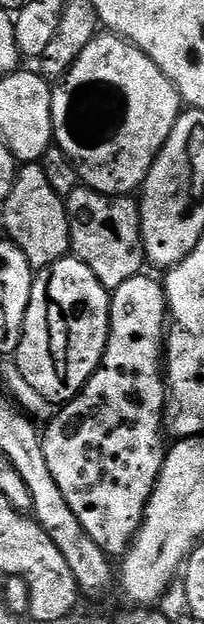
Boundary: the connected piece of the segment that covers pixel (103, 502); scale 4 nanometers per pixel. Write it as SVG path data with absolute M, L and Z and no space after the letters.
M144 276L126 279L126 283L111 290L110 327L104 358L94 376L84 384L84 390L61 408L64 410L42 433L46 464L50 475L54 475L54 483L58 483L58 491L62 491L62 499L70 503L70 511L78 515L78 523L82 523L86 535L112 559L123 558L136 538L166 452L166 434L162 428L166 377L162 372L162 354L166 349L166 322L170 314L163 284Z

